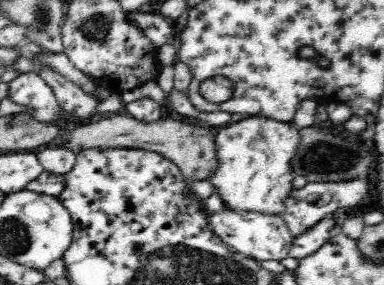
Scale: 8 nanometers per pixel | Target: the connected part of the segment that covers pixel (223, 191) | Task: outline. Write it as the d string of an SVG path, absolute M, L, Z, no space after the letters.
M251 115L222 126L214 141L217 146L219 168L208 181L216 187L226 202L226 210L284 214L283 203L293 186L292 158L300 140L299 128L291 121L278 121L264 115Z

